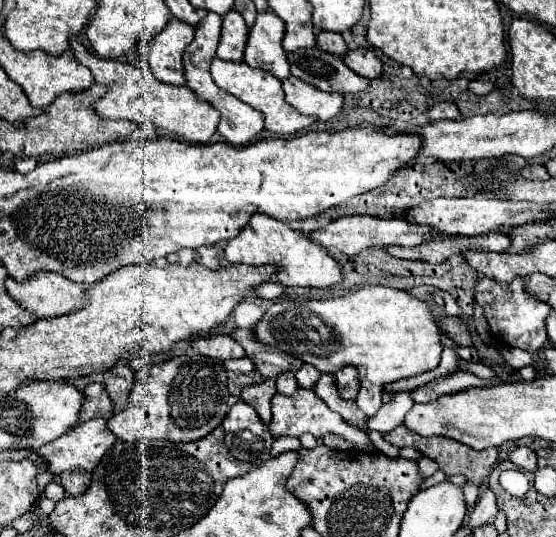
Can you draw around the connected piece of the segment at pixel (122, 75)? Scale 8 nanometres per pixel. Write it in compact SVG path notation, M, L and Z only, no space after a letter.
M71 37L71 49L81 65L85 65L97 83L103 83L109 87L109 91L95 103L95 111L103 119L125 119L125 121L135 121L135 123L153 123L155 127L175 133L187 143L193 145L205 145L213 137L219 125L219 111L211 109L205 101L199 101L187 85L167 85L159 83L155 75L149 69L141 69L129 63L119 63L115 59L103 59L95 53L91 53L77 37Z

